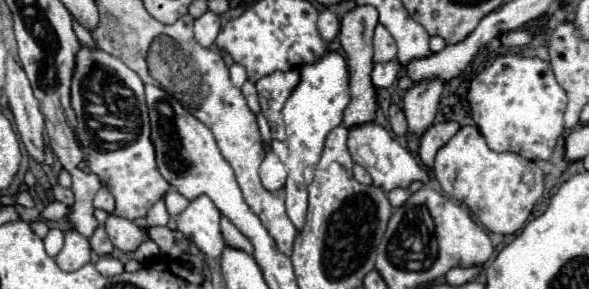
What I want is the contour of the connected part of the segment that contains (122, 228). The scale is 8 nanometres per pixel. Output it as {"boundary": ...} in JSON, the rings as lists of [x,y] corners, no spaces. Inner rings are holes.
{"boundary":[[[110,214],[104,228],[112,244],[122,252],[134,252],[144,242],[144,232],[132,220]]]}

